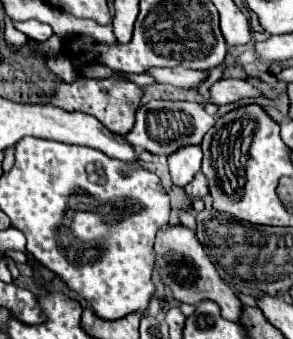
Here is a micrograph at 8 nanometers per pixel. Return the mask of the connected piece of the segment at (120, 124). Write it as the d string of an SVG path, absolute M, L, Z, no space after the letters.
M79 77L73 83L63 83L61 87L57 87L57 93L51 99L51 103L57 107L63 107L67 111L89 113L89 115L97 117L109 131L113 131L117 135L125 135L127 131L131 131L131 127L135 123L135 111L139 107L139 99L141 99L141 89L133 83L129 83L127 79L121 79L121 77L109 77L109 79Z

